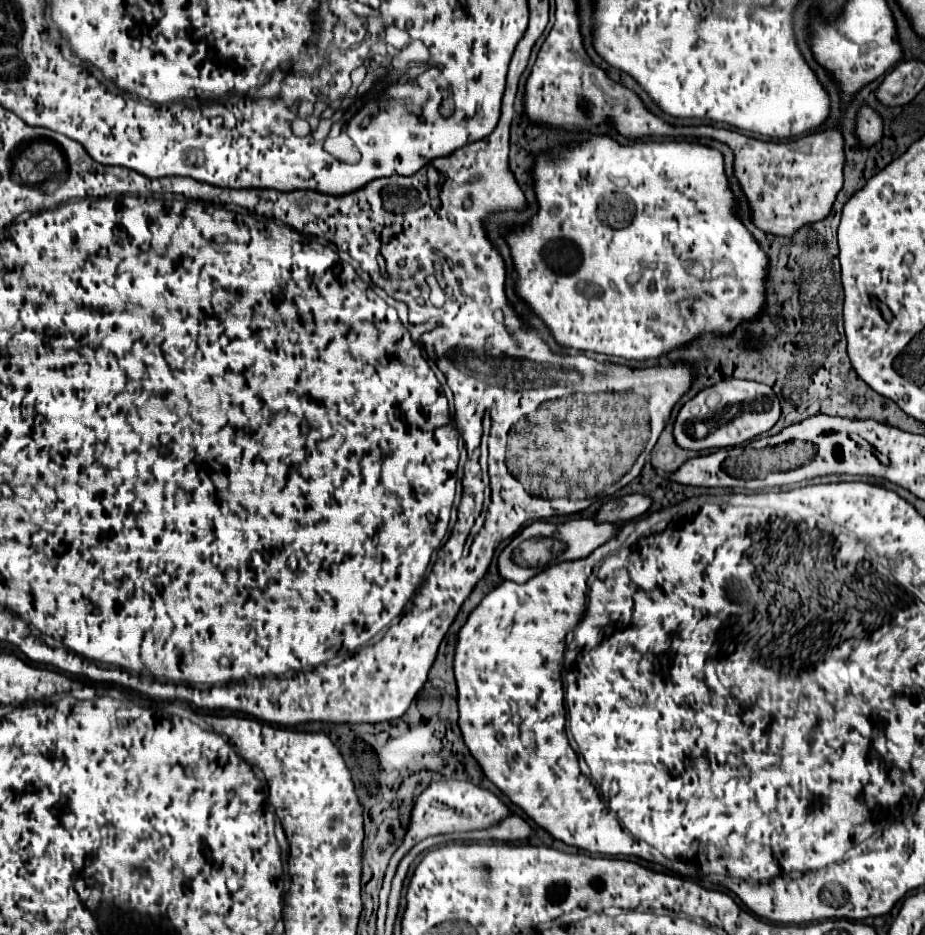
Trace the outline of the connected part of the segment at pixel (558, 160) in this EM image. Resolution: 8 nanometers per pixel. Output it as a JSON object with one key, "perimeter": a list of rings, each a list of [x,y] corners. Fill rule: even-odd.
{"perimeter":[[[607,135],[591,137],[583,141],[581,145],[561,147],[553,149],[551,153],[543,153],[535,161],[533,169],[535,177],[535,193],[539,199],[539,215],[531,219],[531,223],[523,229],[515,229],[511,235],[507,235],[507,243],[511,247],[511,255],[517,269],[517,293],[531,305],[531,309],[541,315],[547,323],[547,327],[553,331],[557,343],[579,349],[579,351],[591,351],[591,353],[605,353],[613,357],[623,359],[649,359],[659,357],[667,353],[673,347],[679,347],[681,343],[691,341],[699,333],[731,333],[737,323],[743,319],[755,319],[763,305],[763,279],[765,279],[765,267],[767,267],[767,255],[759,249],[757,241],[751,237],[751,233],[741,225],[741,221],[735,217],[733,209],[733,193],[729,191],[725,173],[723,173],[723,155],[715,149],[693,145],[693,143],[679,143],[679,141],[663,141],[663,143],[633,143],[633,145],[617,145]],[[685,253],[701,253],[699,263],[705,267],[709,261],[731,261],[735,267],[733,275],[725,275],[725,279],[703,279],[693,273],[691,265],[685,265],[685,261],[693,261],[691,257],[685,257]]]}

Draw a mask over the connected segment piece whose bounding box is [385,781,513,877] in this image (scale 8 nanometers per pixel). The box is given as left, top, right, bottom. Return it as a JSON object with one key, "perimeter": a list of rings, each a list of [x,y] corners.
{"perimeter":[[[441,781],[441,783],[431,783],[421,797],[417,799],[415,807],[413,807],[413,815],[411,815],[411,823],[407,829],[407,835],[403,839],[403,845],[393,853],[387,873],[389,877],[395,875],[399,861],[403,859],[403,855],[415,845],[419,843],[419,839],[425,837],[433,837],[433,835],[441,835],[441,833],[463,833],[463,831],[477,831],[477,829],[485,829],[491,827],[493,823],[501,823],[501,819],[507,819],[511,813],[511,809],[491,791],[477,787],[473,783],[467,781]]]}

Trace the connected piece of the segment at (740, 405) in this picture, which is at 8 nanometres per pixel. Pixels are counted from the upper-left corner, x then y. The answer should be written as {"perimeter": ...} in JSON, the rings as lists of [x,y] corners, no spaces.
{"perimeter":[[[729,379],[703,389],[697,397],[689,399],[675,421],[675,441],[683,449],[723,449],[737,447],[745,441],[767,433],[781,417],[781,403],[771,387],[757,381]]]}

